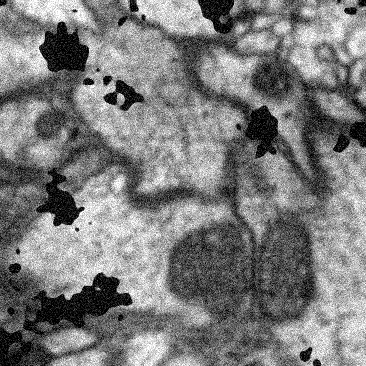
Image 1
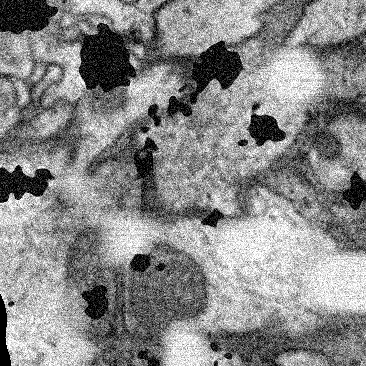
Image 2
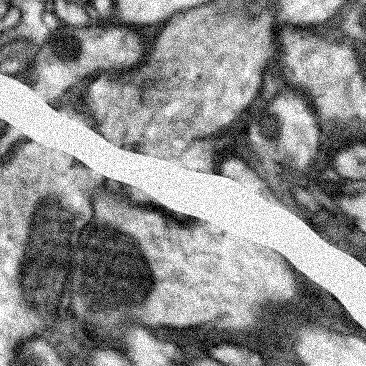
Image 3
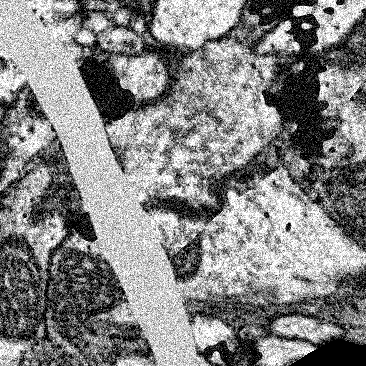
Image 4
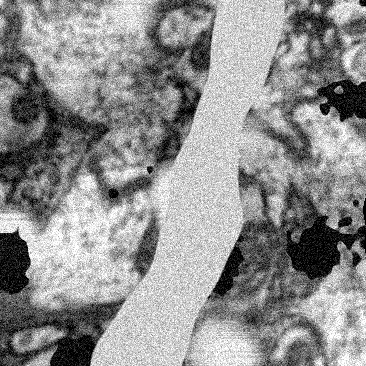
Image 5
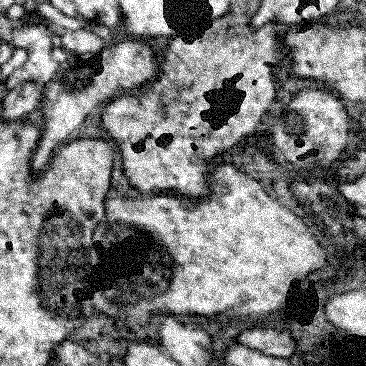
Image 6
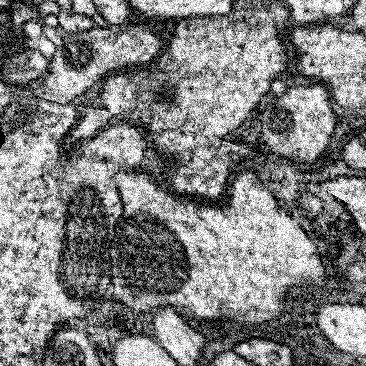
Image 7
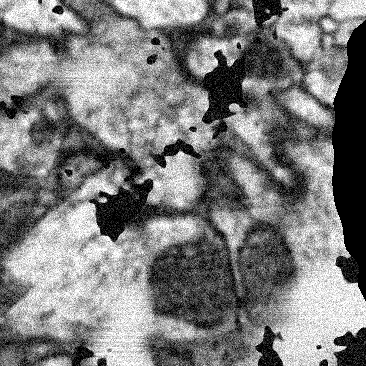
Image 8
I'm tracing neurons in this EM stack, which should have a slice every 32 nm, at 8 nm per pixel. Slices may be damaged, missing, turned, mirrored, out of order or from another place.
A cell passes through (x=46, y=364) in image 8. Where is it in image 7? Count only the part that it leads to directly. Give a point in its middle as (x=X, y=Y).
(x=273, y=356)

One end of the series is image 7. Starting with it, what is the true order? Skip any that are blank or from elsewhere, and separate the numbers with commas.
7, 5, 3, 6, 2, 1, 4, 8

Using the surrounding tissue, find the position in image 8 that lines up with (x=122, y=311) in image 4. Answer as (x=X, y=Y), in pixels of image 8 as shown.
(x=183, y=326)

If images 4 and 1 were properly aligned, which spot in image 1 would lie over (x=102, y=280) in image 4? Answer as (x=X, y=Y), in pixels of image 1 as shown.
(x=197, y=254)

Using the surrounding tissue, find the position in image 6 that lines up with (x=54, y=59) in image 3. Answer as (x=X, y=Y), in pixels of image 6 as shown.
(x=68, y=90)

